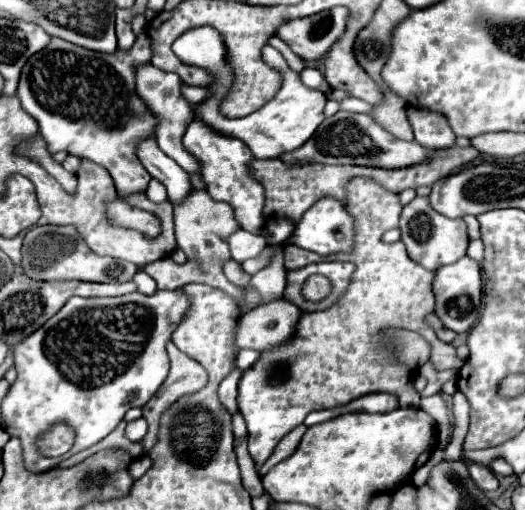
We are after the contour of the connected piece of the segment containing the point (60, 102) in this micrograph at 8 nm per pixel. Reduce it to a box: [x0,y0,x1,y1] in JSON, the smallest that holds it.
[17,34,157,196]

